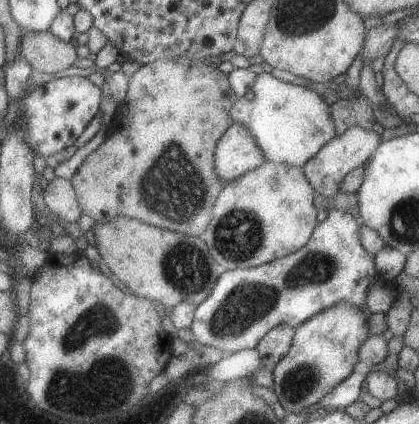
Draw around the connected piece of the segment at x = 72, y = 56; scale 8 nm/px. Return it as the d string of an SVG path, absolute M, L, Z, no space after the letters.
M23 31L19 53L33 70L55 74L73 66L83 50L74 42L64 42L56 38L50 31Z

